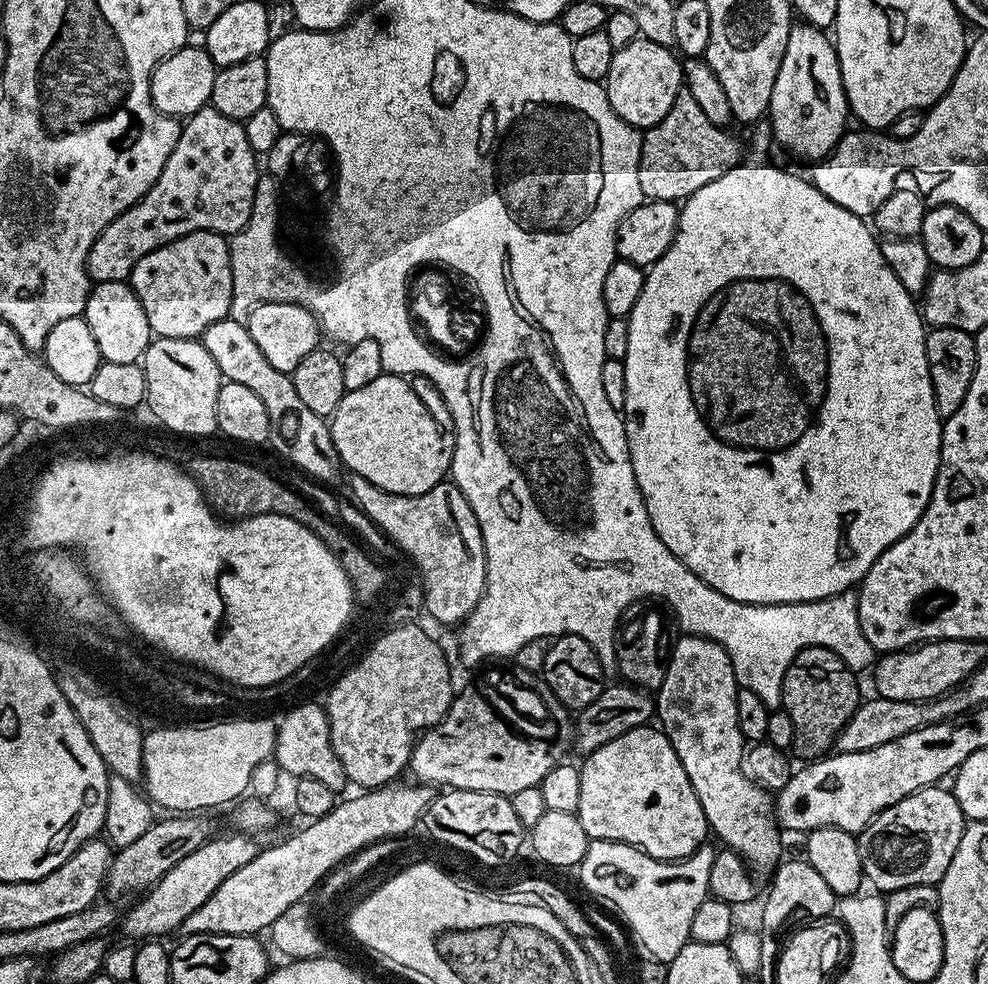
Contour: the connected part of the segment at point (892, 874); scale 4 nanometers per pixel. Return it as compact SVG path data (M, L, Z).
M947 787L923 788L902 798L894 806L882 810L858 834L856 845L862 862L864 880L876 887L873 889L884 894L902 890L903 887L922 886L923 884L939 885L948 867L957 859L956 851L958 842L962 842L965 823L964 812Z

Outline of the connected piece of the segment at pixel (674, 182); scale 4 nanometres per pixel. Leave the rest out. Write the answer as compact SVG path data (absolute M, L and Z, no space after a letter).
M687 90L674 98L674 106L654 127L643 133L640 142L638 182L642 182L645 200L670 200L683 202L694 190L702 190L706 182L714 182L734 165L741 163L740 144L727 136L708 117L700 100L695 100Z

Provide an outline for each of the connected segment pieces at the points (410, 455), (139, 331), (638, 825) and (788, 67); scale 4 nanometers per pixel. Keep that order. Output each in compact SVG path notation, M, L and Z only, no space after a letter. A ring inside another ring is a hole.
M385 374L374 378L374 382L358 390L345 391L342 402L338 402L330 417L330 427L341 465L349 473L366 478L371 484L390 494L421 496L449 475L452 448L444 445L439 422L432 417L432 412L424 405L423 398L408 384L411 383L403 376Z
M122 280L93 283L83 318L94 334L94 342L98 342L101 361L131 364L143 361L144 351L154 339L150 322L146 322L146 310L142 310L142 302L138 302L138 294L132 289L131 283Z
M659 727L630 730L614 738L614 742L606 742L606 746L587 753L583 759L584 764L579 765L582 798L576 815L589 841L611 840L614 844L629 844L656 860L685 860L702 847L707 841L704 839L709 839L710 829L702 802L698 802L698 794L694 794L694 786L690 786L690 778L686 778L686 770L682 762L678 762L678 754L668 741L668 735Z
M803 22L793 23L778 78L774 78L774 94L770 94L766 116L772 119L771 139L776 139L790 155L807 162L832 155L849 127L850 109L836 46L825 29Z

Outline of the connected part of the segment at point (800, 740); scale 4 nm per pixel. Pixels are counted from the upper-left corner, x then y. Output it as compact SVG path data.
M791 667L784 675L781 707L790 714L790 720L794 725L794 742L791 747L793 755L802 758L801 761L811 762L821 759L831 751L837 733L860 707L862 695L860 696L857 682L859 679L849 669L838 668L816 683L808 672L796 678L796 671L795 667Z

